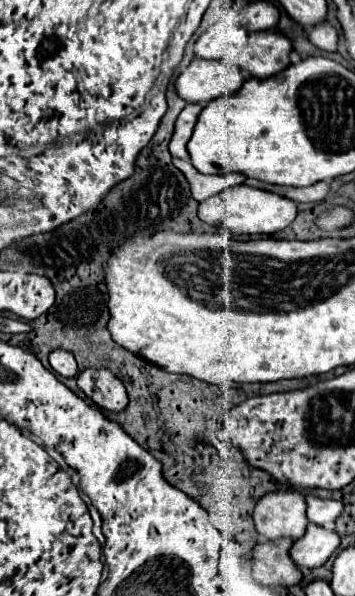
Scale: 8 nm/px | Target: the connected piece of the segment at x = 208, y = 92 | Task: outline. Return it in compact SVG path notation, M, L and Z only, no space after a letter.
M193 59L191 65L175 79L175 93L187 103L205 105L217 97L233 95L243 81L243 73L237 65Z

